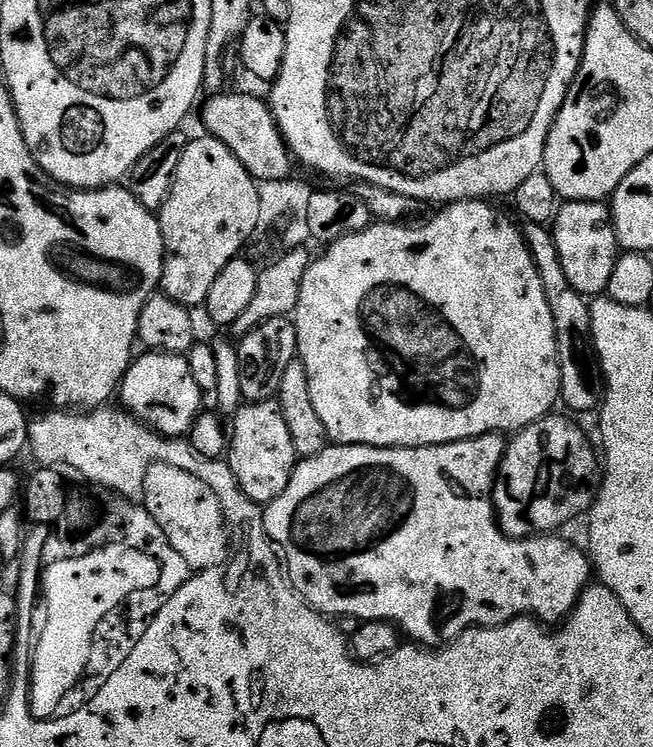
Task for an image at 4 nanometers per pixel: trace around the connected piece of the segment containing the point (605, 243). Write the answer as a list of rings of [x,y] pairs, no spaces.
[[[569,200],[561,203],[554,221],[554,235],[562,270],[566,270],[566,278],[570,278],[570,286],[574,286],[574,290],[578,290],[585,298],[603,297],[608,290],[610,274],[614,274],[618,255],[616,231],[612,228],[611,207],[599,200]]]

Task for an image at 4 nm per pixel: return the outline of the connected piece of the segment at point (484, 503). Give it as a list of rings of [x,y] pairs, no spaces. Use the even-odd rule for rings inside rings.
[[[487,432],[484,436],[476,436],[473,440],[456,440],[452,444],[430,444],[427,448],[372,448],[368,444],[332,444],[327,448],[323,448],[318,454],[303,457],[292,472],[290,482],[286,482],[286,490],[282,490],[282,494],[278,494],[278,498],[274,498],[274,502],[270,502],[263,509],[264,528],[268,531],[268,539],[271,540],[273,545],[282,553],[282,560],[286,565],[286,575],[292,587],[296,589],[298,595],[300,595],[309,606],[329,618],[353,616],[361,620],[361,622],[365,620],[384,620],[387,624],[396,625],[409,641],[426,648],[438,648],[441,647],[441,645],[450,644],[470,628],[492,628],[495,624],[505,624],[525,614],[531,614],[545,626],[556,626],[567,620],[571,612],[576,609],[576,603],[580,601],[580,596],[584,593],[584,589],[588,587],[590,581],[593,579],[594,565],[589,553],[585,551],[581,545],[580,549],[578,545],[571,544],[568,540],[563,540],[560,534],[541,534],[539,536],[530,536],[527,540],[515,540],[515,538],[506,535],[504,531],[501,530],[492,503],[492,487],[496,484],[496,471],[500,469],[505,447],[506,440],[503,435],[495,432]]]

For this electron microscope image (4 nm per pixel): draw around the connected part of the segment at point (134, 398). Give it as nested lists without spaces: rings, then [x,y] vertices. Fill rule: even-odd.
[[[151,350],[137,355],[128,365],[126,374],[120,379],[118,400],[127,411],[131,412],[140,423],[151,428],[152,431],[165,438],[184,438],[192,431],[196,420],[199,419],[206,400],[205,393],[201,392],[198,382],[194,382],[194,374],[190,371],[190,362],[187,355],[178,352],[154,352]]]

